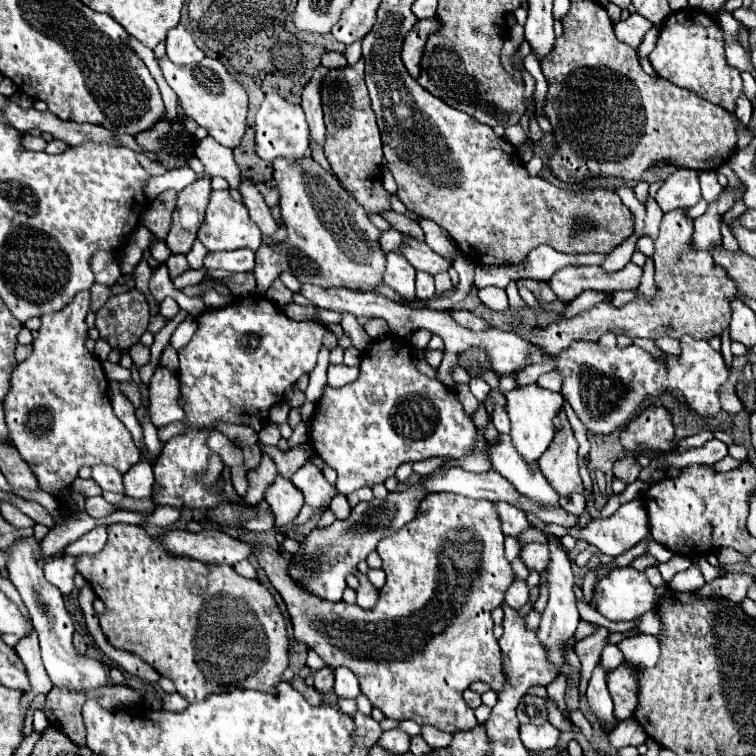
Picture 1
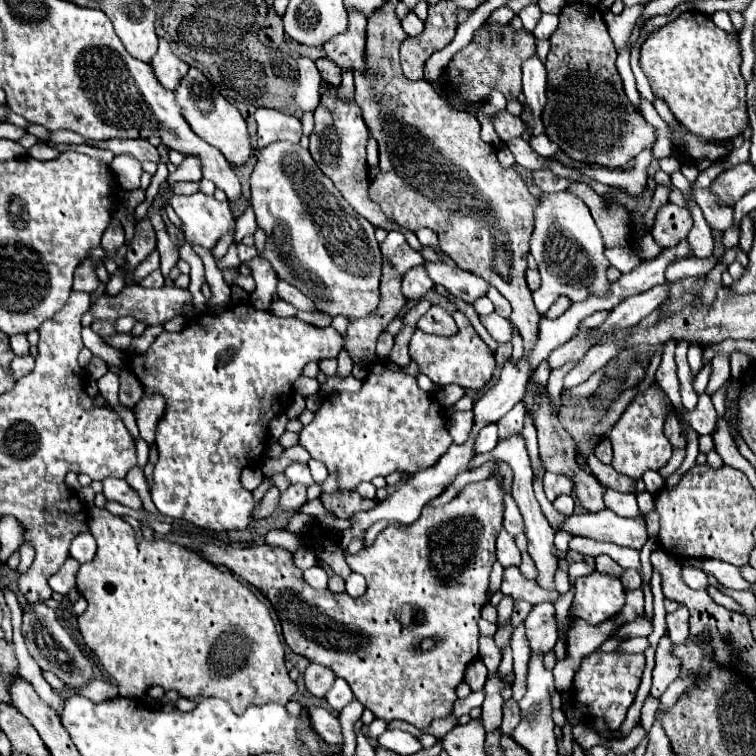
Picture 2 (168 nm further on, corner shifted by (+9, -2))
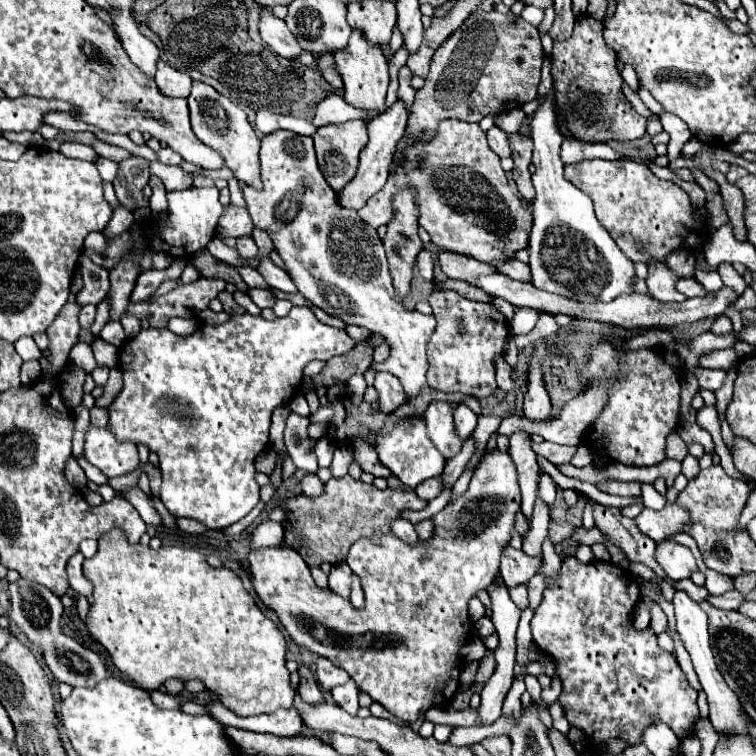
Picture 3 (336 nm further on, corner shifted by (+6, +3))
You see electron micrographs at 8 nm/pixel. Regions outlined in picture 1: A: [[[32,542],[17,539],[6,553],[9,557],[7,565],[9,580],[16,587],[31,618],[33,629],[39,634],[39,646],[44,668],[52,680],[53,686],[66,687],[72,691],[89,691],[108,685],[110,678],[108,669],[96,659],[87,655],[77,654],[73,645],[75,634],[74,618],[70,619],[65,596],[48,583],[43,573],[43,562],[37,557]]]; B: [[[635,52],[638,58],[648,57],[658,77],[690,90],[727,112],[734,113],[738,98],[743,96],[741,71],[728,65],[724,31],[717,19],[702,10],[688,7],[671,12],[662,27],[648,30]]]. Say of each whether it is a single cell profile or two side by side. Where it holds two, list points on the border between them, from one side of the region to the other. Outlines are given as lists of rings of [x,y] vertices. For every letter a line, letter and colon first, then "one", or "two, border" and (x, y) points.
A: one
B: two, border (659, 28), (655, 44), (646, 56)

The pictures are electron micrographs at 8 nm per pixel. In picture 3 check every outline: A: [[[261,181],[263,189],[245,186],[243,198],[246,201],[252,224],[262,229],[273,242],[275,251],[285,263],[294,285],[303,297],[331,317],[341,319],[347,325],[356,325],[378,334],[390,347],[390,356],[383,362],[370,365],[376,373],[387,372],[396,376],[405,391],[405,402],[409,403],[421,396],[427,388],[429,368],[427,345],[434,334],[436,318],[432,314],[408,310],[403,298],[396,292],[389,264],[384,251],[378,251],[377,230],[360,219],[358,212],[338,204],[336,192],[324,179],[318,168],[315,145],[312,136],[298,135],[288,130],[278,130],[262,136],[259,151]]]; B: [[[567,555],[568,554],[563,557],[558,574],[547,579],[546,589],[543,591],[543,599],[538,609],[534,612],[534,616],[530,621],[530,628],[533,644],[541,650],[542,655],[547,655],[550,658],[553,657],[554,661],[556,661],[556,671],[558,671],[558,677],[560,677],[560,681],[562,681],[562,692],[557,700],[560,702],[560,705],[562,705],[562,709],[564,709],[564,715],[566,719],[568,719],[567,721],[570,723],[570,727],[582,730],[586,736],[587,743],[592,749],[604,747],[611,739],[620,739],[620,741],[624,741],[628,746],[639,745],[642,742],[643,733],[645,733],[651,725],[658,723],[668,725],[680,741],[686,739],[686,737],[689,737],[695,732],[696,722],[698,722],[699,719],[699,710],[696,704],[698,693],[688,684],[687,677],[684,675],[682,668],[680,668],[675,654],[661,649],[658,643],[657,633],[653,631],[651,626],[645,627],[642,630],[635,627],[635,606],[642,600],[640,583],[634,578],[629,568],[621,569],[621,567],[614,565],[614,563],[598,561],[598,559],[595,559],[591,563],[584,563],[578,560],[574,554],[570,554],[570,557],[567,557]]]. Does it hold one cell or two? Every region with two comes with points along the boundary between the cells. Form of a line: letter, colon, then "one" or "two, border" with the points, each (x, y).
A: one
B: one

